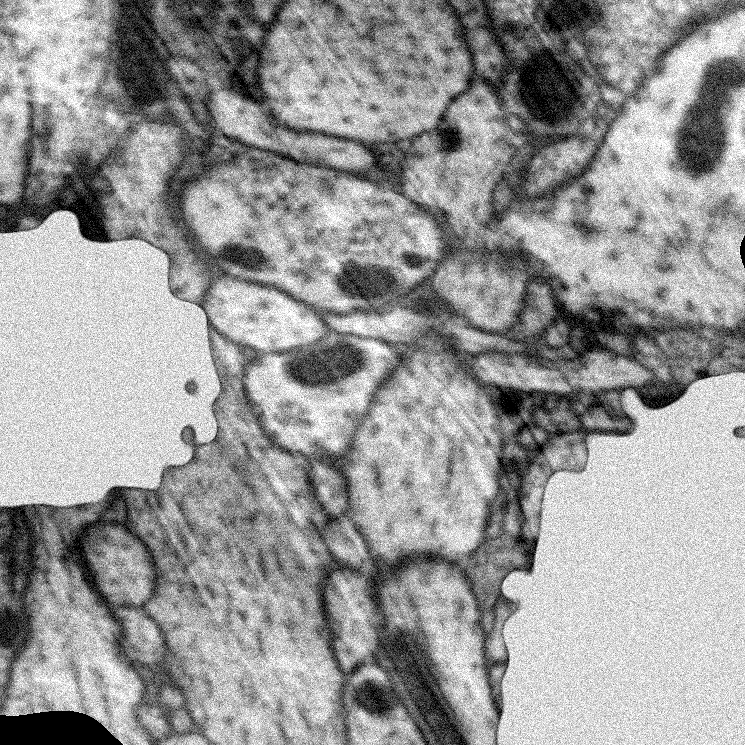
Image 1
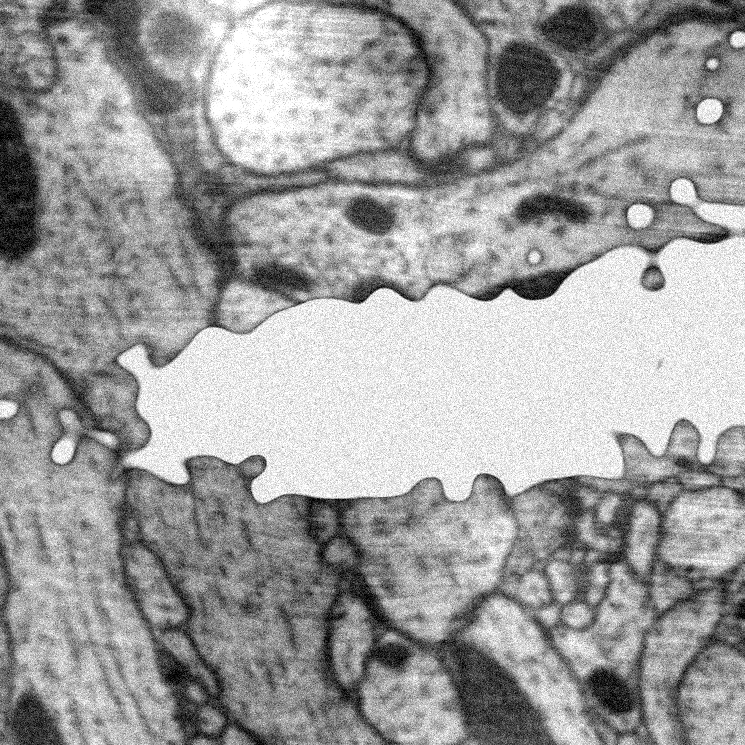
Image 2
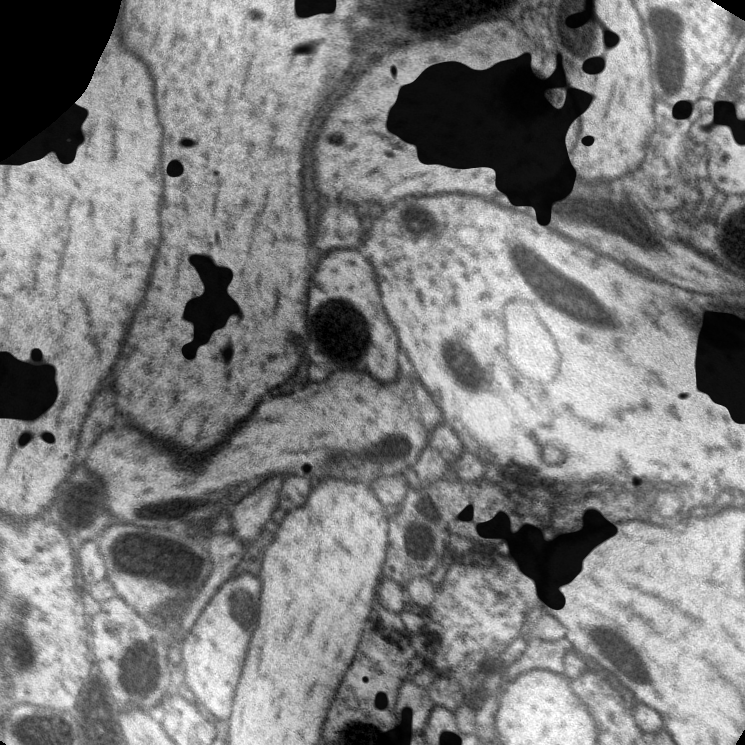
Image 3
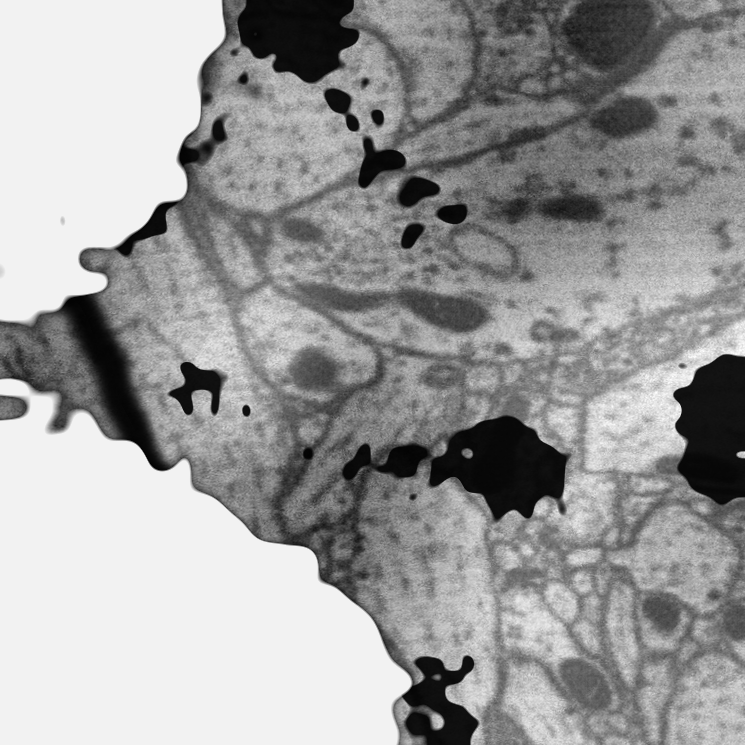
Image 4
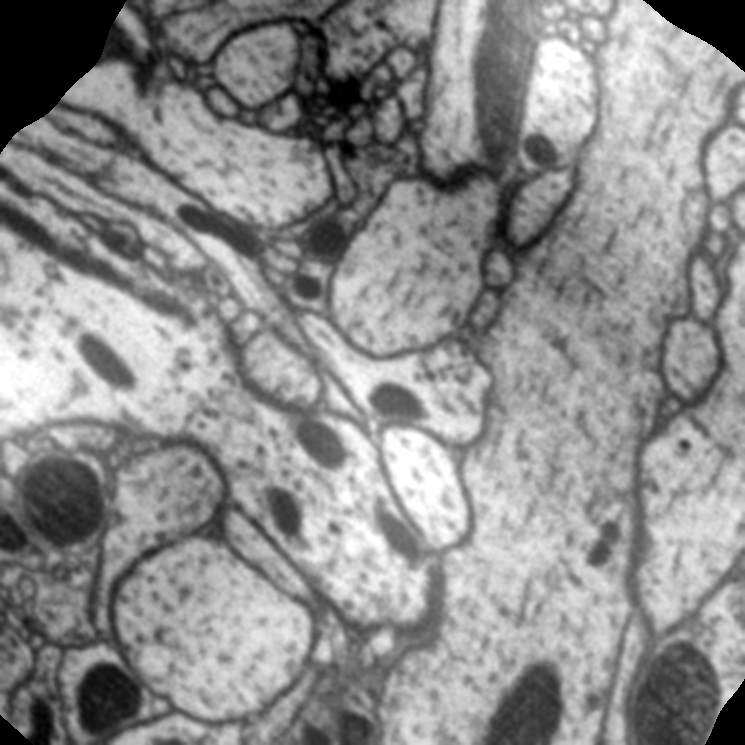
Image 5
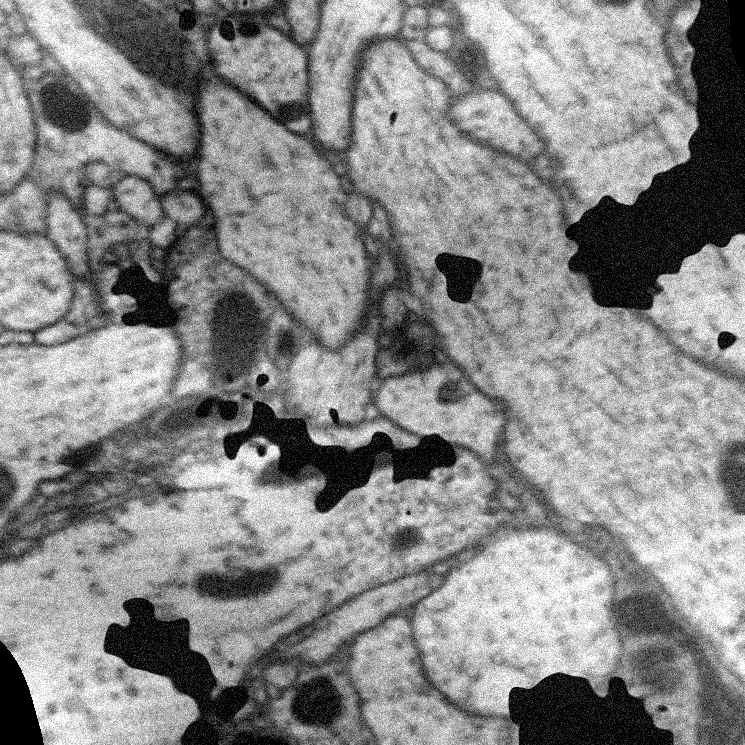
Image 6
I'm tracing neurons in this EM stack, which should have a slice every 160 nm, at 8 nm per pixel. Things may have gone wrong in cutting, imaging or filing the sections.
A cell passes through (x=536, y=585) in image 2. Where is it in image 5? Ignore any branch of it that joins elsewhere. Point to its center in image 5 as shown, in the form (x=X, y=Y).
(x=410, y=91)

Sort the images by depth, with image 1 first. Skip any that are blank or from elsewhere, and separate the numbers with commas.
1, 5, 2, 6, 4, 3

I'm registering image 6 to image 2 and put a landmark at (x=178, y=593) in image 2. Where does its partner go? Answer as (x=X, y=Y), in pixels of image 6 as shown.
(x=485, y=123)

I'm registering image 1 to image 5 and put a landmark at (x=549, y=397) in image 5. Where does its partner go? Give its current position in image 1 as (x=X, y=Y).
(x=227, y=456)

